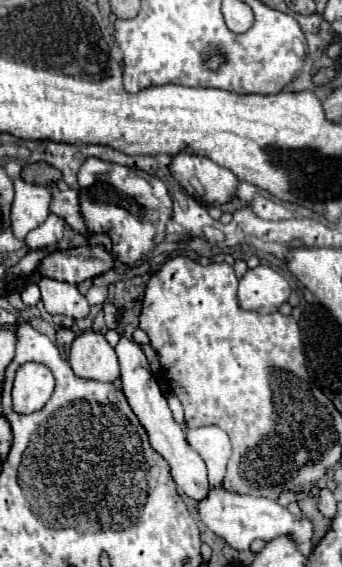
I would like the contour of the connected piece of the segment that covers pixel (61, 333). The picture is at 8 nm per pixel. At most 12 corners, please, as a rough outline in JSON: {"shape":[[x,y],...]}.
{"shape":[[58,329],[56,347],[68,359],[76,335],[72,329]]}

